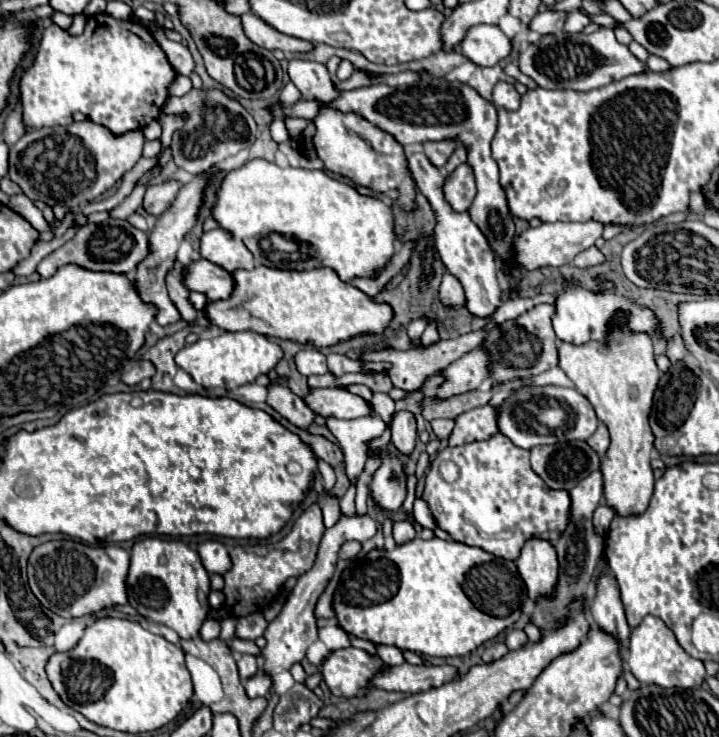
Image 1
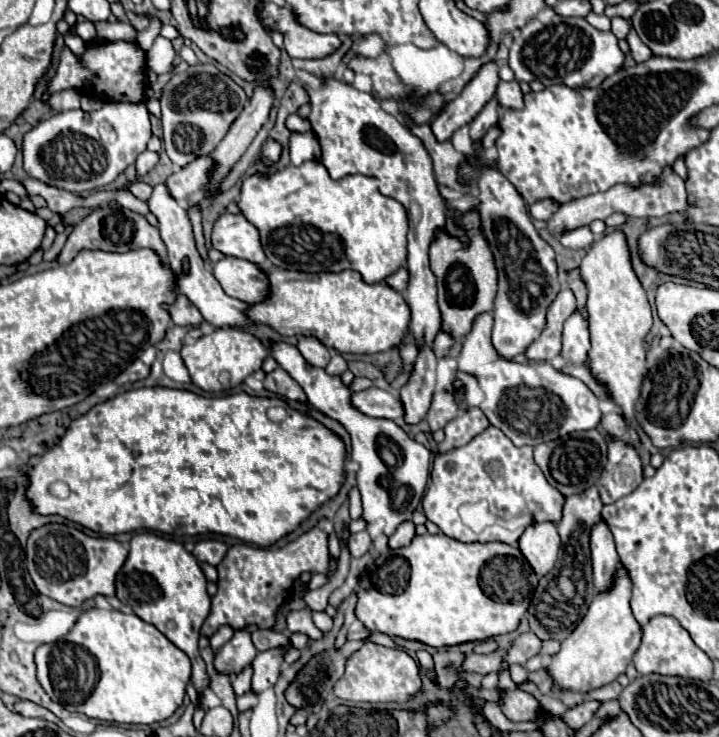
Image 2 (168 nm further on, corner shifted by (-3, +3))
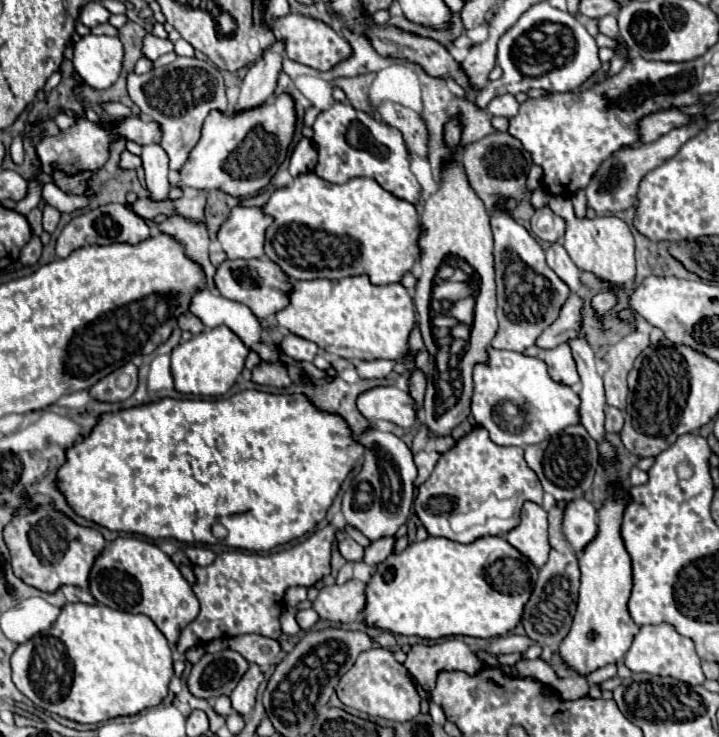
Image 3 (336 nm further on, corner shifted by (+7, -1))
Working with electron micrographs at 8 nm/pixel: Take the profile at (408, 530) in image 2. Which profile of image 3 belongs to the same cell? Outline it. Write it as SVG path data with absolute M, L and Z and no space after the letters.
M383 537L383 539L373 541L373 543L365 549L363 561L365 561L367 565L373 565L373 567L379 565L381 561L385 561L385 559L391 555L393 543L395 543L395 537Z

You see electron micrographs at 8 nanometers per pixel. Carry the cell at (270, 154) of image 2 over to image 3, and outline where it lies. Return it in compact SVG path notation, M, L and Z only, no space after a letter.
M281 93L245 113L213 111L207 115L201 139L191 149L189 159L181 167L181 187L219 189L231 197L251 197L269 185L279 165L287 159L289 145L295 135L295 101L289 93Z

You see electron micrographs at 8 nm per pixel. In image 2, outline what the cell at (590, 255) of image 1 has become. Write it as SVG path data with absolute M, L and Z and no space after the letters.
M579 227L575 231L567 231L567 233L559 235L559 241L561 241L561 245L565 245L569 249L581 251L581 249L589 249L593 245L595 235L591 233L589 227Z

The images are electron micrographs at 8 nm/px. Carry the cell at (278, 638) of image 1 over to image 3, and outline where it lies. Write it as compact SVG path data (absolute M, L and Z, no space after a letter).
M251 665L249 671L243 675L243 679L239 681L239 685L231 693L231 705L233 705L235 713L249 715L253 711L257 687L259 687L261 681L263 681L263 673L259 671L257 665Z

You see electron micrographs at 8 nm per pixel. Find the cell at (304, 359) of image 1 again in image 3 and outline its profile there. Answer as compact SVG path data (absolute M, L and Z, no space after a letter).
M285 333L283 341L281 341L281 349L293 357L293 359L299 359L299 361L313 361L313 357L317 355L317 345L303 339L303 337L297 337L293 333Z

